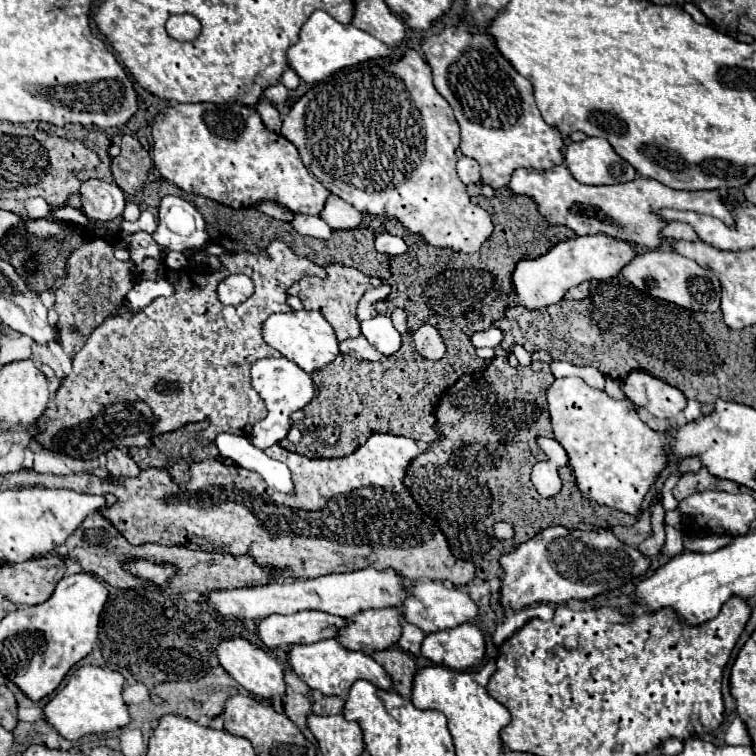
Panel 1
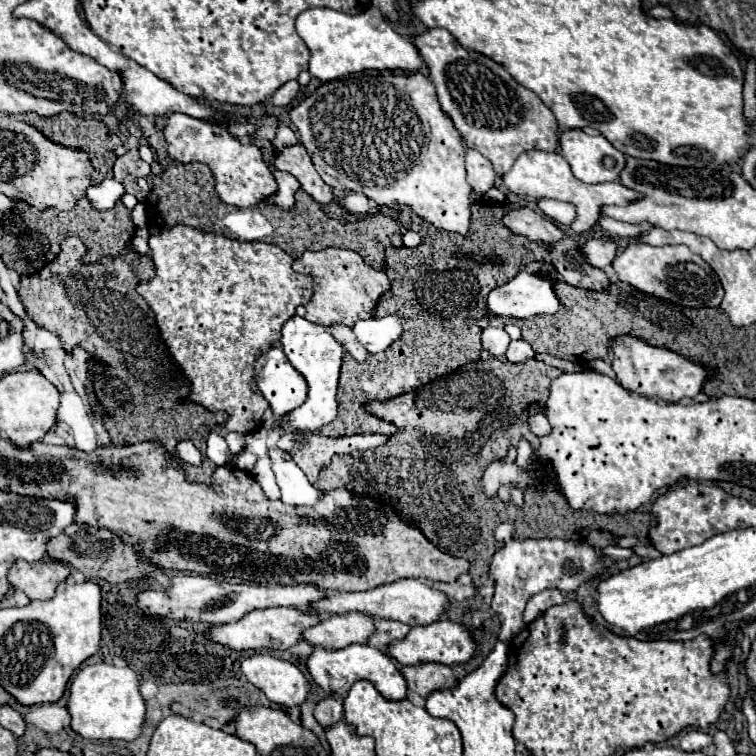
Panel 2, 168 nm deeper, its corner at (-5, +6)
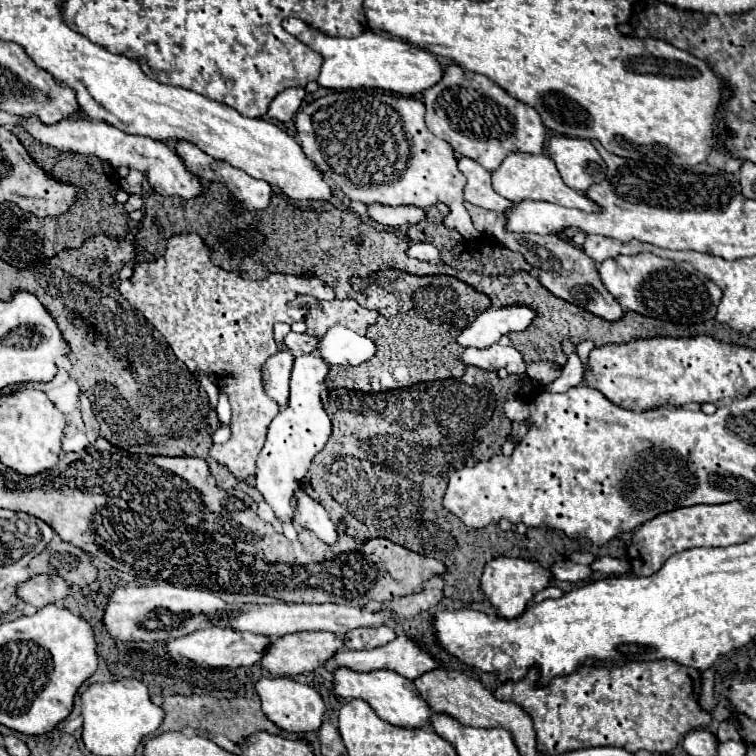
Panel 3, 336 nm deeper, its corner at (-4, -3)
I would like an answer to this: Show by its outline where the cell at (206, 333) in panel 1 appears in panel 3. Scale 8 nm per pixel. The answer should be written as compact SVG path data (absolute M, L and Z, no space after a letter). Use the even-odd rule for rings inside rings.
M177 235L167 241L167 249L161 257L151 261L139 261L133 265L135 273L131 279L121 281L119 291L129 303L135 303L139 311L159 329L167 339L177 359L181 359L193 375L207 375L211 383L225 391L231 403L231 439L222 446L212 446L209 455L223 467L227 467L235 477L249 479L255 475L255 459L263 449L267 427L273 417L279 413L277 403L265 395L261 385L261 367L267 357L277 353L273 345L273 325L279 321L303 321L307 317L305 307L295 307L293 301L297 295L313 295L317 299L335 299L335 291L319 281L317 277L295 277L285 273L271 273L263 281L241 277L239 271L219 269L211 261L211 249L199 235Z

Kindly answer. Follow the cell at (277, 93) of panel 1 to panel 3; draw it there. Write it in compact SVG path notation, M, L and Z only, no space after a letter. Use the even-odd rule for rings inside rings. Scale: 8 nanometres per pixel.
M295 87L295 89L285 89L281 91L273 103L269 105L269 117L271 119L279 119L279 121L291 121L301 105L305 97L305 89L303 87Z

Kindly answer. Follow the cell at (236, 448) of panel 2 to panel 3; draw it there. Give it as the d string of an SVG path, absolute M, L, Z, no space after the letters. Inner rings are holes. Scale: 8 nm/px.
M262 501L258 506L257 514L263 520L270 522L273 525L275 531L277 531L278 533L283 533L281 523L276 518L271 507L269 507L265 501Z

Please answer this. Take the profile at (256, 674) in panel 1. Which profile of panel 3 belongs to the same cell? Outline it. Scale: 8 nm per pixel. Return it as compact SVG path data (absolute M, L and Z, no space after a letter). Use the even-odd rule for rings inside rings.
M261 677L255 683L255 691L261 699L263 705L263 713L281 729L291 731L291 733L303 733L303 731L317 731L321 721L323 721L323 713L325 713L325 705L321 695L303 683L293 681L291 677Z

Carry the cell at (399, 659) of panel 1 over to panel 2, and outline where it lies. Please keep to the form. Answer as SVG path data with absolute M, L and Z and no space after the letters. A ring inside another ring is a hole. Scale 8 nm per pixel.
M418 664L418 666L404 666L402 674L408 682L408 688L422 698L428 698L436 690L448 690L458 686L458 678L454 676L450 666L444 664Z

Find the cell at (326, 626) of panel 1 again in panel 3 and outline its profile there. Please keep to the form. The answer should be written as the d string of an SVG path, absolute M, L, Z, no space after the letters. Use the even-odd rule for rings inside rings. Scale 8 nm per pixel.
M207 627L207 629L191 633L191 635L169 641L167 655L171 659L185 657L203 667L241 667L241 665L259 663L263 659L263 653L269 643L271 643L271 639L263 637L263 635L241 633L237 629L227 629L227 627Z

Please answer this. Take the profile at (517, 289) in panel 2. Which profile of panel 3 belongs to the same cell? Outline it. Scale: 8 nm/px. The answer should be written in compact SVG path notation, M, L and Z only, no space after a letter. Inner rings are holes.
M529 305L489 307L477 315L477 319L461 331L459 345L463 347L489 347L497 343L509 331L523 331L537 317Z

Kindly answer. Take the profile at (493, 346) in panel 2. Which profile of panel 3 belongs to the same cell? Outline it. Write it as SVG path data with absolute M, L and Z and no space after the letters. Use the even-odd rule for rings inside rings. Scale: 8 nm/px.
M499 343L487 349L465 349L461 361L465 365L475 365L483 371L497 371L505 367L509 373L517 373L517 375L525 373L525 363L521 353L515 347L503 347Z

